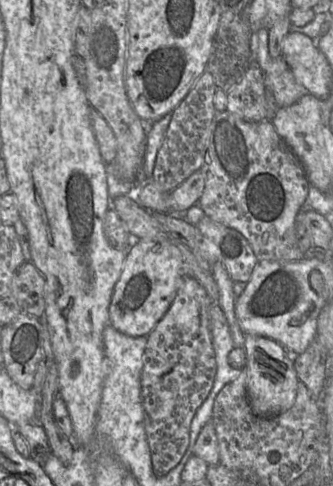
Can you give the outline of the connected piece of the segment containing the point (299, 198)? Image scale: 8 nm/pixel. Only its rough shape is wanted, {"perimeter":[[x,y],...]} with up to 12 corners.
{"perimeter":[[216,112],[198,206],[299,261],[306,172],[271,120]]}

